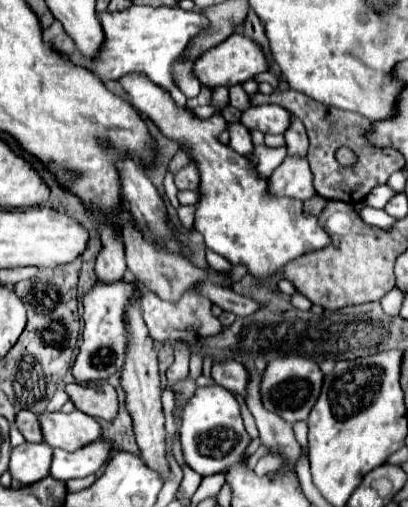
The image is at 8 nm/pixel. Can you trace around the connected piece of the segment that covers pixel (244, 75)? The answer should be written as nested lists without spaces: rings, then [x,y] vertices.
[[[234,33],[230,35],[226,41],[222,41],[220,45],[212,47],[210,51],[202,53],[194,65],[192,65],[192,73],[196,75],[196,79],[208,87],[208,89],[216,89],[216,87],[232,87],[238,83],[244,83],[248,79],[252,79],[254,75],[262,73],[268,69],[268,63],[264,59],[264,53],[260,49],[260,45],[256,45],[250,37],[242,35],[242,33]]]

